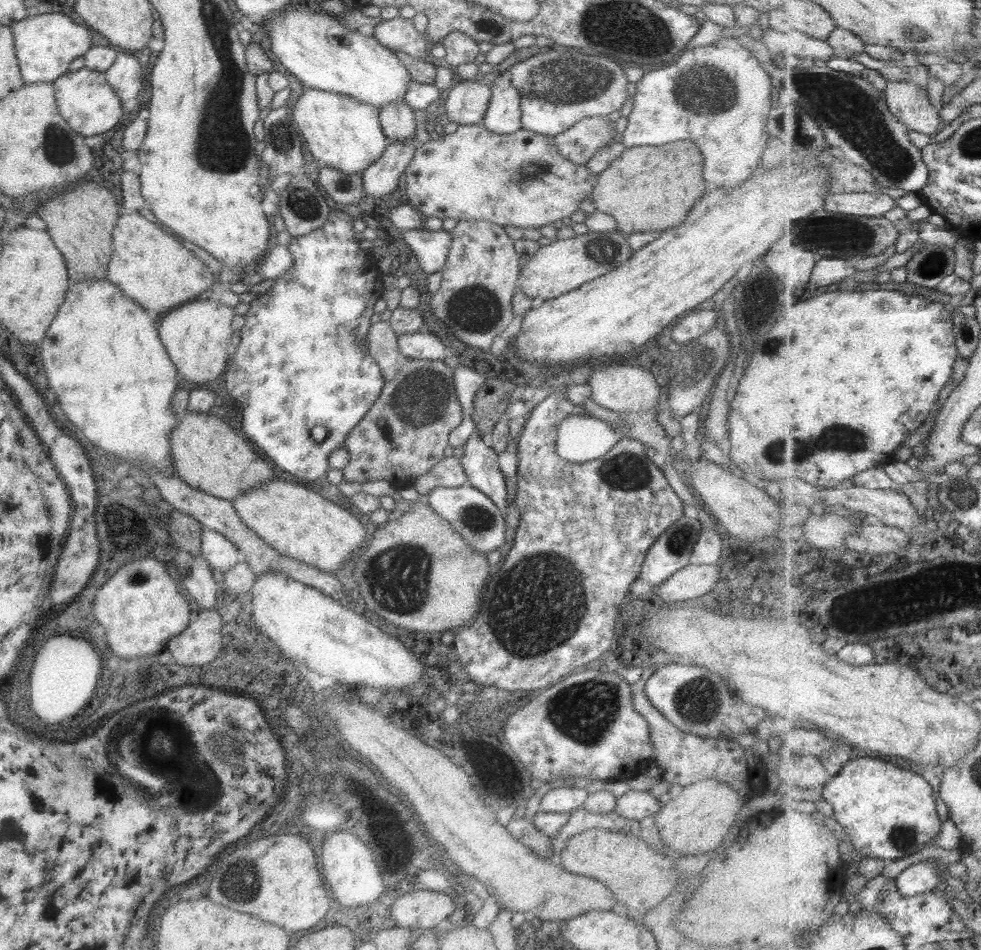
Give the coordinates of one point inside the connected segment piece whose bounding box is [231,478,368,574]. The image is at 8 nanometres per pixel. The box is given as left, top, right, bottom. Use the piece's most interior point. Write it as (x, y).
(298, 523)

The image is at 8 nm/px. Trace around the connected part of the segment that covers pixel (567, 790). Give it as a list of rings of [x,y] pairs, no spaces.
[[[571,786],[550,788],[540,799],[538,811],[549,813],[568,813],[582,806],[585,790]]]

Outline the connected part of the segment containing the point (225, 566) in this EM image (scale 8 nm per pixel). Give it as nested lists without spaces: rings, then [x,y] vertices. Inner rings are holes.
[[[204,527],[200,536],[200,555],[211,569],[222,573],[243,560],[243,555],[232,542]]]

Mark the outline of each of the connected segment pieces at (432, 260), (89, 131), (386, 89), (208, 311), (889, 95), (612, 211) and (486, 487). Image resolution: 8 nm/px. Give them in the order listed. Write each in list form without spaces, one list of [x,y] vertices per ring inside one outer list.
[[[421,228],[402,231],[401,236],[425,275],[442,269],[451,242],[447,231],[427,231]]]
[[[85,67],[67,71],[52,82],[52,87],[58,113],[67,126],[82,137],[95,136],[95,134],[111,130],[123,114],[122,107],[124,105],[101,72],[95,72]]]
[[[314,6],[313,12],[310,12],[309,8],[308,11],[303,11],[297,10],[297,7],[288,7],[257,23],[260,24],[269,34],[270,51],[277,58],[277,62],[307,88],[345,95],[355,102],[369,104],[376,109],[394,102],[402,102],[407,89],[412,88],[410,72],[407,72],[404,64],[401,64],[392,51],[380,46],[372,36],[364,36],[349,30],[339,17],[327,15]]]
[[[203,296],[171,309],[161,319],[158,337],[179,378],[184,378],[187,384],[205,384],[223,374],[232,351],[232,330],[229,324],[234,313],[233,308],[215,303],[211,296]]]
[[[889,80],[883,95],[890,111],[909,130],[933,137],[945,124],[940,118],[940,107],[931,104],[927,90],[920,84],[908,80]]]
[[[671,142],[665,146],[637,146],[624,148],[623,152],[609,163],[601,172],[596,174],[596,181],[591,191],[591,202],[594,210],[609,214],[616,222],[616,229],[626,236],[637,232],[661,232],[673,228],[685,220],[685,214],[703,194],[703,180],[701,180],[702,156],[699,150],[687,142]]]
[[[473,433],[463,445],[460,465],[464,470],[469,486],[485,494],[487,498],[503,512],[507,502],[505,479],[498,469],[497,453],[481,442],[477,433]]]

